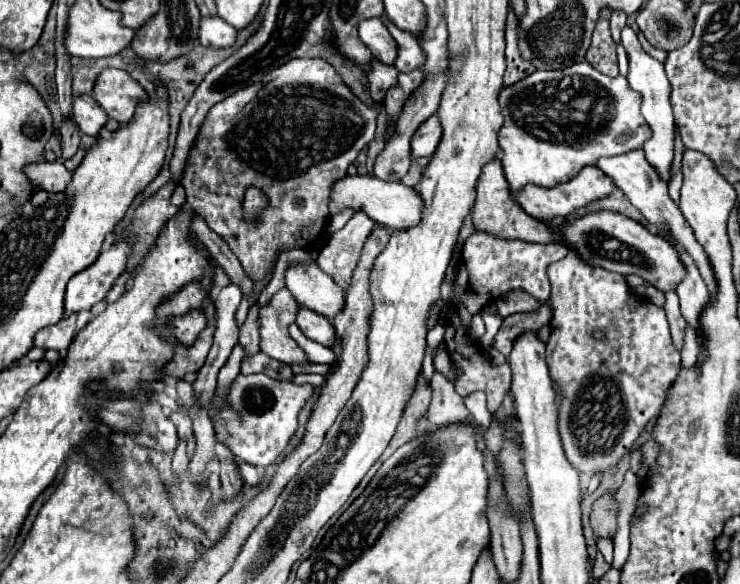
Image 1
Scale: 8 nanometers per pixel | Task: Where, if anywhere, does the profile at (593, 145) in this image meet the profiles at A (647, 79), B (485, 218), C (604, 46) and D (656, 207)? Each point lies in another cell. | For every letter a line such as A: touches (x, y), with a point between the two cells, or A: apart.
A: touches (640, 110)
B: touches (505, 177)
C: touches (599, 70)
D: touches (617, 155)

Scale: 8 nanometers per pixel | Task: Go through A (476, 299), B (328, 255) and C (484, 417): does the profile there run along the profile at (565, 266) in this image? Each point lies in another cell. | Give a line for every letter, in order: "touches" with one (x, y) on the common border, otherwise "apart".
A: touches (547, 274)
B: apart
C: apart

